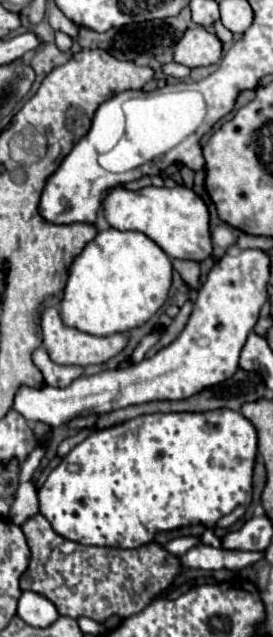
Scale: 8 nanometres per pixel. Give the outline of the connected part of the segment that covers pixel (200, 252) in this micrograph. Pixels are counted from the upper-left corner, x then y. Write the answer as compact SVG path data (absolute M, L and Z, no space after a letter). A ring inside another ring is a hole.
M173 186L173 188L141 188L141 190L125 190L125 188L111 188L103 200L103 216L105 220L117 230L135 230L149 236L169 258L183 258L183 260L205 260L211 256L211 232L209 232L209 210L201 196L187 188L187 186Z

